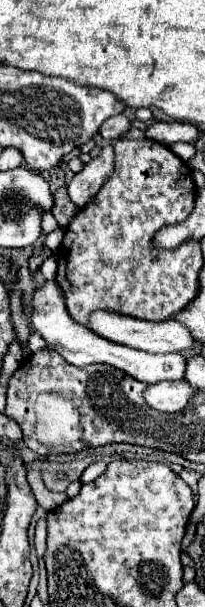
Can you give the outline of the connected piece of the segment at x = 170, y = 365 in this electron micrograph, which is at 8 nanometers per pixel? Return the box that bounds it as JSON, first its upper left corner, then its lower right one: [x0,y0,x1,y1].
[31,282,187,384]

